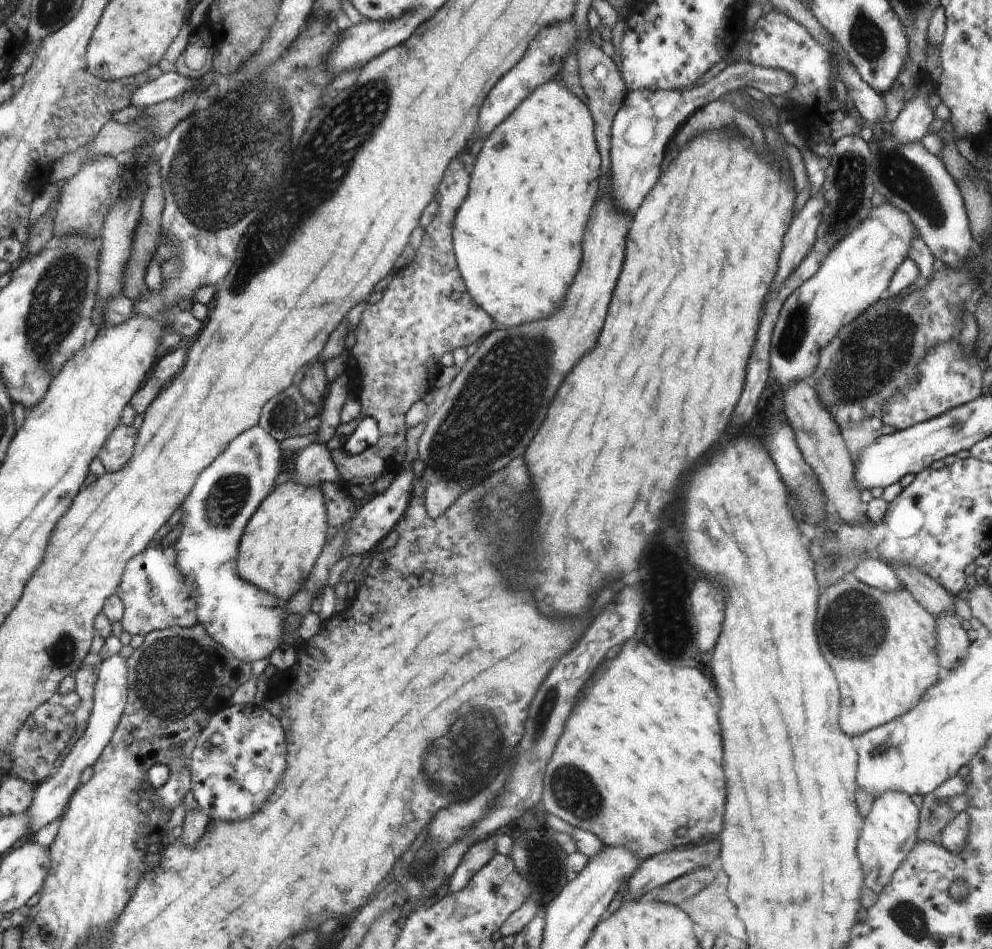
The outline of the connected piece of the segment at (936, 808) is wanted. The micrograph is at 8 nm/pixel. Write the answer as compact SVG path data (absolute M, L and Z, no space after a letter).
M932 793L923 797L922 806L920 806L918 842L934 842L941 845L942 832L946 830L958 812L948 807L950 798L937 798Z

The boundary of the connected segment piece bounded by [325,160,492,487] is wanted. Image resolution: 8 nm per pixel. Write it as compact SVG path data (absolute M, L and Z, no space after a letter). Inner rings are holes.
M454 160L445 172L445 178L442 179L440 190L436 196L438 212L432 222L426 226L426 231L422 236L422 244L418 246L418 250L415 250L414 260L399 269L390 278L380 302L368 303L362 312L360 323L355 328L356 343L350 349L348 365L349 369L354 370L350 374L350 378L360 380L358 382L358 399L362 408L356 419L338 425L336 434L325 444L333 455L334 466L336 472L340 474L340 481L347 487L374 484L374 480L386 470L386 464L392 458L396 458L396 454L400 454L398 448L404 446L404 436L406 436L404 416L406 416L408 408L426 394L426 390L430 386L428 380L432 376L436 377L436 370L440 368L440 358L446 352L476 344L492 328L490 314L481 305L474 303L473 297L470 296L455 255L453 224L457 218L457 212L466 198L466 190L468 190L468 174L464 172L464 166L458 160ZM368 416L374 418L378 424L379 440L375 445L363 446L361 450L357 451L357 455L352 456L344 450L344 443L350 438L356 426Z

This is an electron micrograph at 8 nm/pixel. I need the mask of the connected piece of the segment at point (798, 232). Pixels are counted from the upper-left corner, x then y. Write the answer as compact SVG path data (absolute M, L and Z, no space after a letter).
M822 189L794 216L789 231L785 234L785 250L781 251L780 266L778 267L778 280L774 280L772 290L780 290L784 280L802 264L806 255L812 250L816 242L816 232L822 218L824 208L824 192Z

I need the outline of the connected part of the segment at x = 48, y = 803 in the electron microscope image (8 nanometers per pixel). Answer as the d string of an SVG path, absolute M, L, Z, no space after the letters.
M113 655L104 661L100 671L100 678L98 678L96 687L95 707L87 730L84 732L82 738L75 743L75 747L63 762L59 771L51 776L45 783L37 786L36 800L34 804L28 809L28 814L32 818L30 824L30 832L28 832L28 840L35 840L33 837L38 834L42 828L46 828L48 824L52 824L54 820L63 818L63 813L67 811L74 798L74 794L82 784L82 774L102 758L104 751L108 748L110 742L122 722L122 717L126 712L130 698L130 668L129 658L124 656Z

